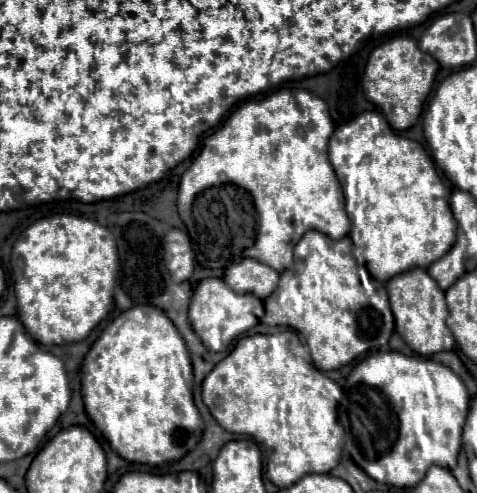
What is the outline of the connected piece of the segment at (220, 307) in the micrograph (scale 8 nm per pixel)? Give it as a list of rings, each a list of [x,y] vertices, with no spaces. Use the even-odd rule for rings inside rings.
[[[210,277],[199,281],[194,287],[188,317],[194,331],[210,351],[224,351],[232,341],[240,339],[258,325],[260,318],[253,311],[264,311],[263,301],[252,294],[234,293],[222,279]]]

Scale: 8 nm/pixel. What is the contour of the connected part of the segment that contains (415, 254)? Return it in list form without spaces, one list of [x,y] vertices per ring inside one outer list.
[[[366,111],[350,123],[338,127],[330,137],[330,163],[346,197],[346,213],[352,221],[350,239],[364,251],[366,269],[378,281],[386,283],[394,275],[410,271],[412,267],[428,269],[432,261],[440,259],[456,243],[456,219],[434,161],[418,141],[392,131],[382,113]]]

